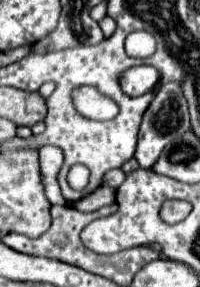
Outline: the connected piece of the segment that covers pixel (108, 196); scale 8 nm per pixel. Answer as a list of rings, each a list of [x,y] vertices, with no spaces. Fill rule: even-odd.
[[[100,186],[100,188],[94,190],[92,194],[88,194],[86,198],[82,198],[80,202],[76,202],[74,208],[78,208],[80,212],[94,212],[94,210],[98,210],[98,208],[102,208],[102,206],[112,204],[112,202],[114,202],[114,194],[116,194],[116,192],[114,192],[112,188],[104,186],[104,192],[102,192],[102,186]]]

